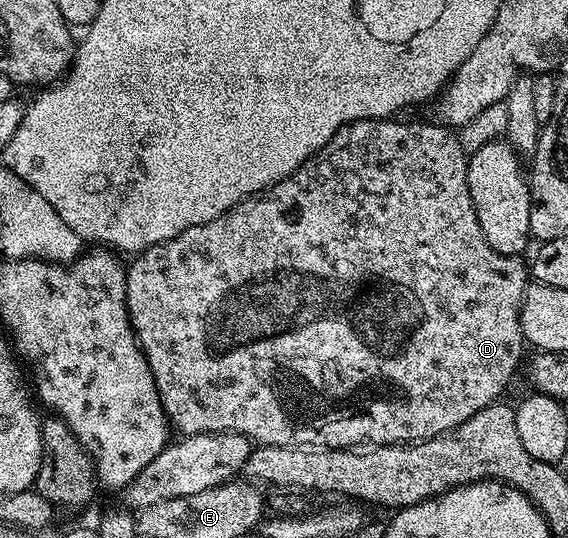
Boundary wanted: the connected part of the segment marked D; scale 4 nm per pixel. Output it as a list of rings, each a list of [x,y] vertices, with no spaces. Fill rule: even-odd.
[[[389,118],[386,120],[359,120],[353,124],[347,124],[334,138],[324,147],[321,152],[302,166],[297,172],[292,172],[285,180],[279,180],[267,194],[257,194],[249,199],[235,204],[228,212],[224,212],[218,218],[214,218],[205,224],[190,226],[182,230],[174,238],[170,238],[164,244],[155,244],[139,253],[136,260],[126,268],[126,306],[128,307],[128,321],[132,324],[132,330],[136,334],[136,342],[144,351],[146,362],[154,374],[154,382],[158,386],[160,401],[164,412],[170,417],[170,424],[184,436],[198,436],[203,432],[236,432],[240,436],[246,436],[257,445],[273,444],[274,446],[308,446],[315,442],[325,448],[347,448],[360,446],[363,440],[372,446],[382,444],[407,444],[429,440],[440,436],[443,432],[449,432],[457,428],[462,422],[466,422],[478,410],[482,410],[488,404],[497,403],[504,392],[504,387],[512,380],[516,367],[525,359],[524,348],[526,341],[524,331],[520,325],[520,307],[524,301],[524,294],[530,287],[530,268],[527,263],[523,264],[520,256],[500,256],[498,250],[486,242],[482,234],[482,226],[474,214],[474,206],[468,189],[468,156],[462,150],[460,137],[451,127],[443,123],[436,124],[399,124],[399,119]]]

